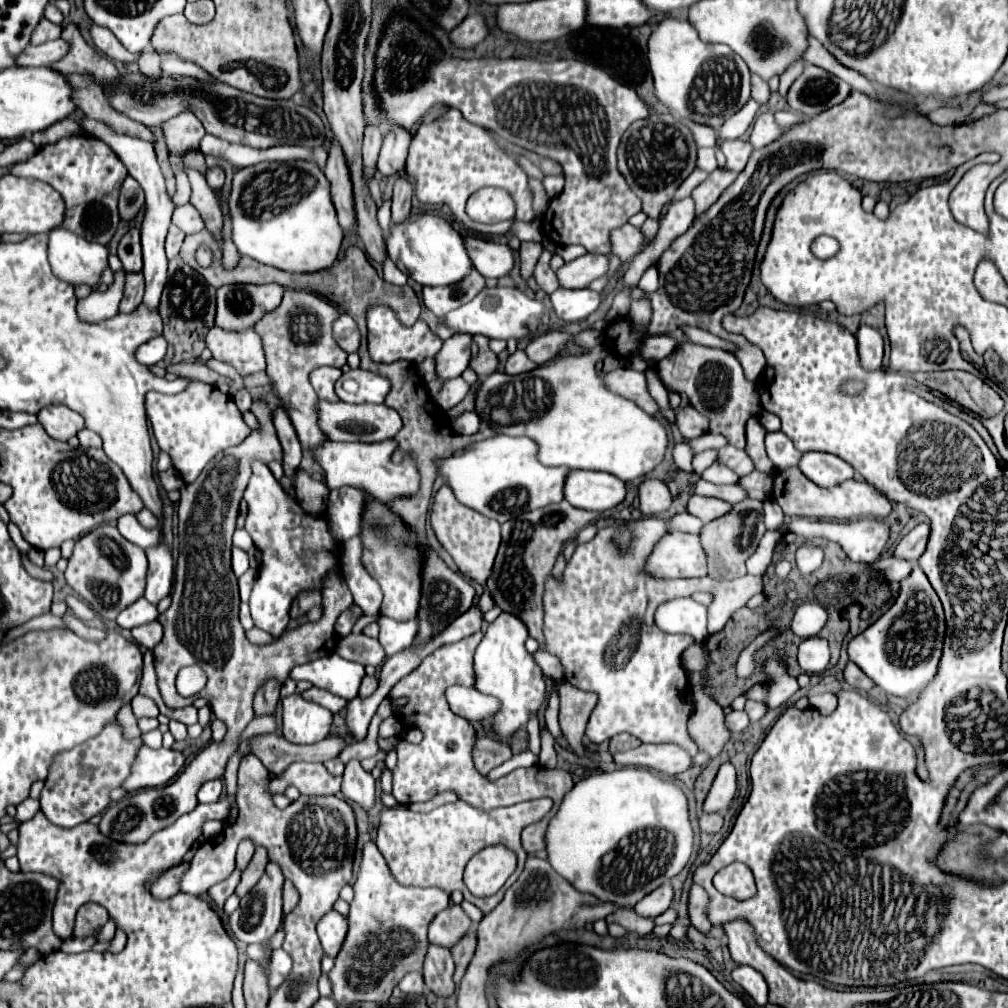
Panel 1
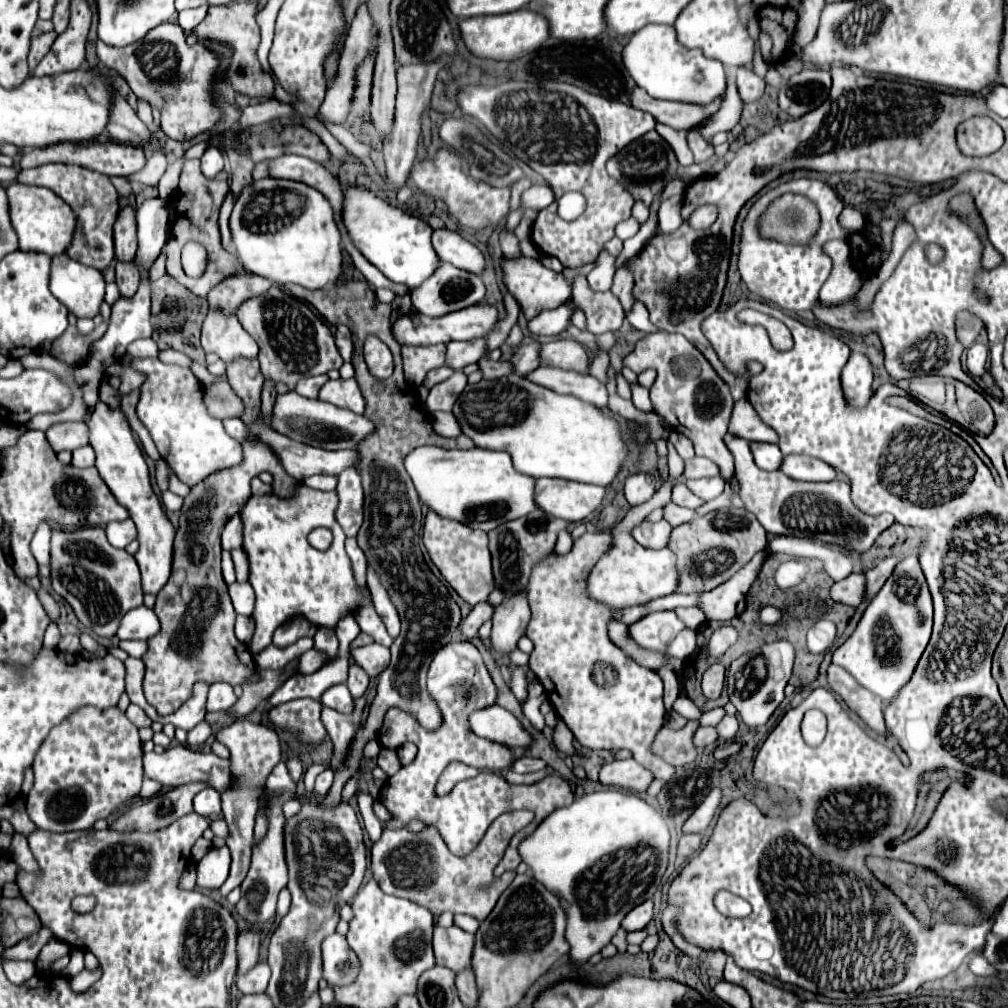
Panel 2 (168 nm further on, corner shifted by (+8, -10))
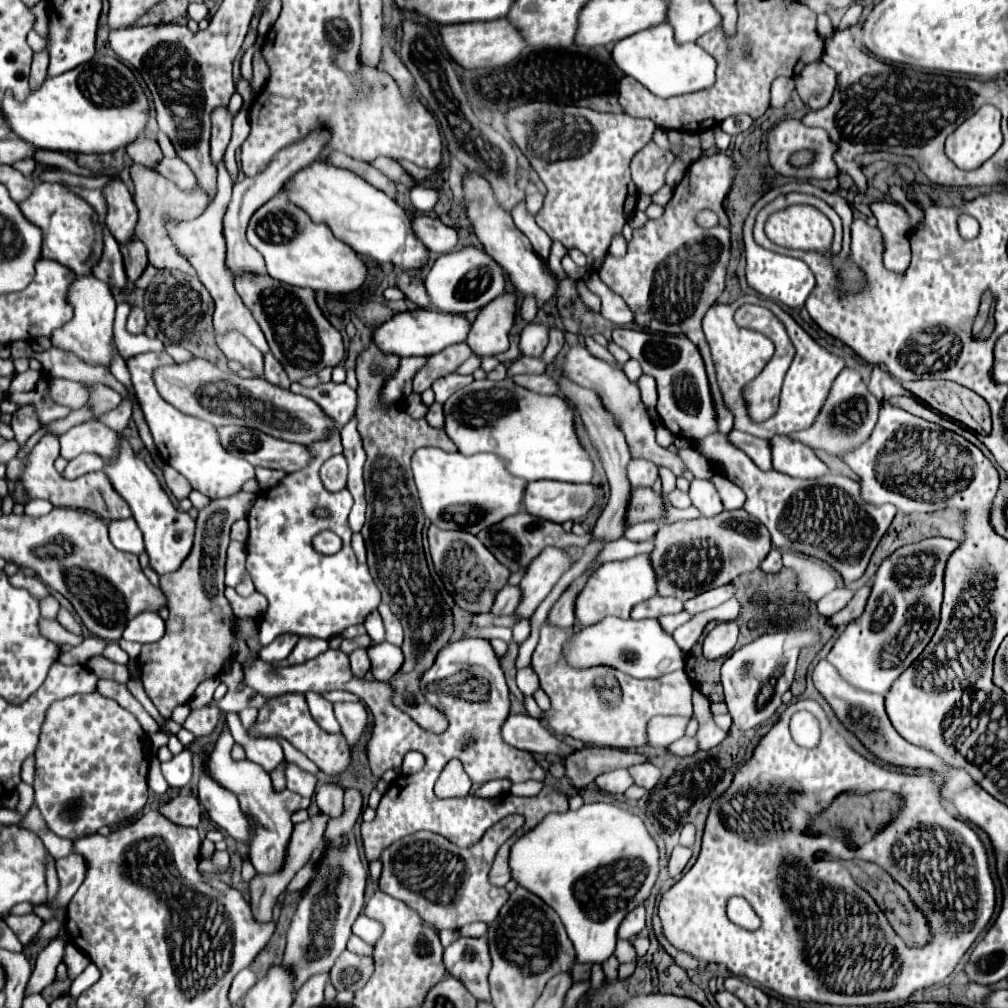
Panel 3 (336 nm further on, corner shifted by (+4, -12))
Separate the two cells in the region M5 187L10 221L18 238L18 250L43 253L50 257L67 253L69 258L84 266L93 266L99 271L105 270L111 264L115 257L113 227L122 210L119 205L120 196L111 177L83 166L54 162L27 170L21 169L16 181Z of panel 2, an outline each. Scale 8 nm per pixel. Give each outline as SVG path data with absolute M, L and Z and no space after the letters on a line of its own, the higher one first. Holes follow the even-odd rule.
M54 162L27 170L21 169L16 182L47 188L71 207L76 223L71 243L68 243L66 248L69 258L81 262L84 266L93 266L99 271L105 270L111 264L115 257L113 227L122 210L119 205L120 196L113 186L111 177L88 170L83 166Z
M16 181L5 187L10 221L18 238L18 250L43 253L50 257L66 253L76 223L71 207L47 188L25 185Z

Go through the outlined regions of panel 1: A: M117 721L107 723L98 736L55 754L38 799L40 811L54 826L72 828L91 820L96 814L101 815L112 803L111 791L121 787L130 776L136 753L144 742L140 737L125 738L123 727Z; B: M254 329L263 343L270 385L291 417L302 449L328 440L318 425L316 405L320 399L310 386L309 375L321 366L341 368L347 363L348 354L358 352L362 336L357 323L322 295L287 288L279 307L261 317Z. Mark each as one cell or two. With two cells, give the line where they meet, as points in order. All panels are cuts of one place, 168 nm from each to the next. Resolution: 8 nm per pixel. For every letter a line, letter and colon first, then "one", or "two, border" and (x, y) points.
A: one
B: two, border (341, 312), (331, 328), (334, 340), (347, 354)

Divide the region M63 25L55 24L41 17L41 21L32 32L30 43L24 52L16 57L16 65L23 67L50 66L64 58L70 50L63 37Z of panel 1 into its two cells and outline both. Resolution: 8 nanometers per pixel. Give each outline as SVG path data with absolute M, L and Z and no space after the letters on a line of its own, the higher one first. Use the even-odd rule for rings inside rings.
M41 17L41 21L32 32L30 44L40 45L47 41L58 40L59 37L63 36L62 27L63 25L55 24L47 18Z
M64 37L58 40L47 41L40 45L30 44L16 57L16 65L23 67L42 67L50 66L55 62L59 62L69 53L70 44Z

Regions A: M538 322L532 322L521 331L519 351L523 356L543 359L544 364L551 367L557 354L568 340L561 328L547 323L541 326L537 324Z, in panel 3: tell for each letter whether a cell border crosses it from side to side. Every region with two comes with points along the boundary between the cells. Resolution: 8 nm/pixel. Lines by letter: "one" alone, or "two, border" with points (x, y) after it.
A: two, border (549, 325), (547, 327), (546, 346), (539, 355), (540, 357)

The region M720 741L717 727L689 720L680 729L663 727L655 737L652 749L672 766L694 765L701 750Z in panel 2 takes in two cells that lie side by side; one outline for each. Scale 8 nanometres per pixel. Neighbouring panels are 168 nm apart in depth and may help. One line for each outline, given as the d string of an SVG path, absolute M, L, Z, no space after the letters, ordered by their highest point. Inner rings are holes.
M689 720L680 729L663 727L655 737L652 749L672 766L694 765L698 761L699 749L694 744L699 720Z
M703 726L697 729L694 737L694 744L698 747L699 751L706 749L709 745L715 744L720 741L717 727Z

